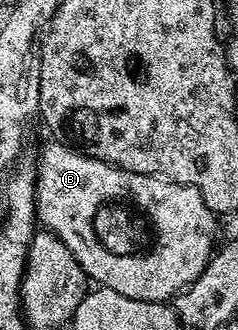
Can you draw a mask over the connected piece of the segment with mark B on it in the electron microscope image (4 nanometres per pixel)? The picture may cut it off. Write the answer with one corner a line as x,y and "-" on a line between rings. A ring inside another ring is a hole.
51,141
44,147
40,155
40,164
35,164
36,209
38,219
47,230
55,233
64,242
66,249
74,253
74,257
88,275
93,284
108,288
114,293
122,293
122,297
130,297
138,301
163,303
181,294
197,277
204,272
208,262
212,260
212,230
216,227
217,216
206,205
202,193
185,183
170,181
154,181
137,171
124,171
103,157
85,155
81,150
64,141
-
120,191
132,191
140,199
140,203
148,203
148,211
156,215
155,227
160,227
160,251
152,255
152,259
112,259
112,255
104,255
100,247
96,247
96,239
92,239
92,227
88,227
88,215
96,211
96,203
104,199
104,195
120,195

